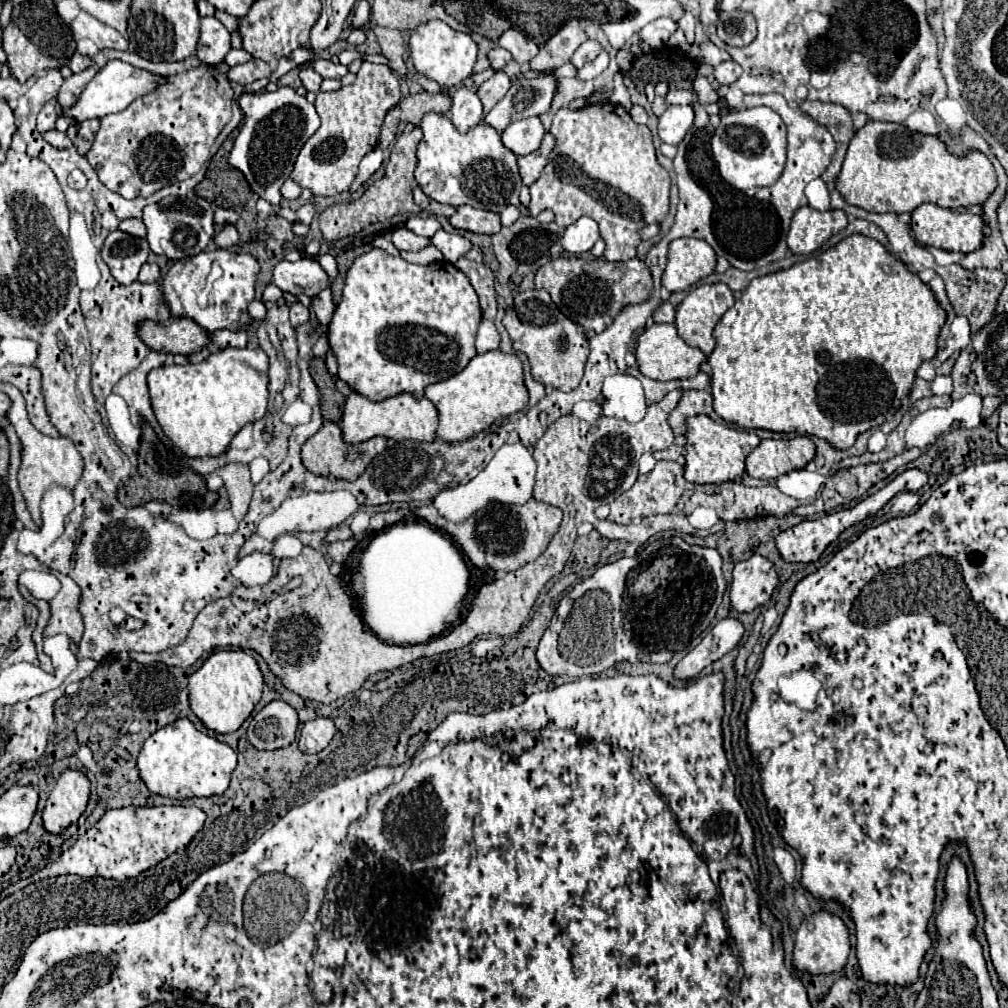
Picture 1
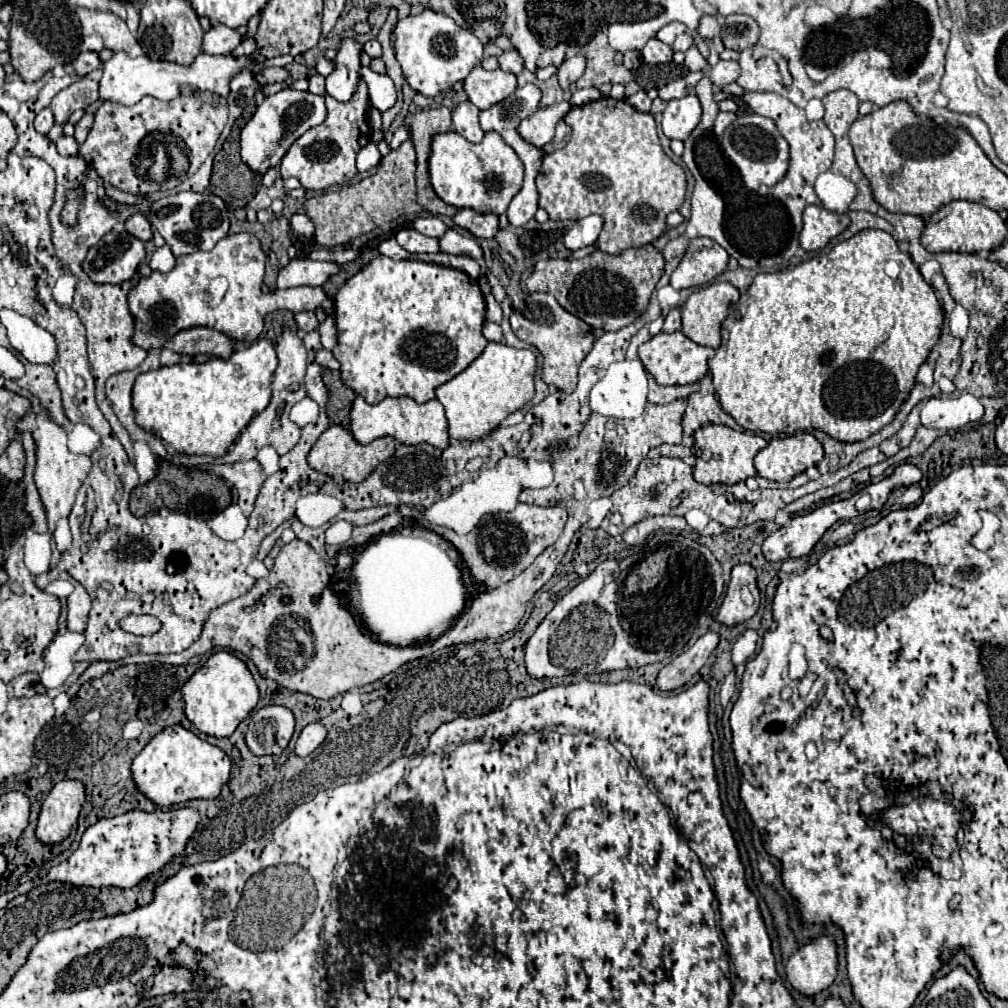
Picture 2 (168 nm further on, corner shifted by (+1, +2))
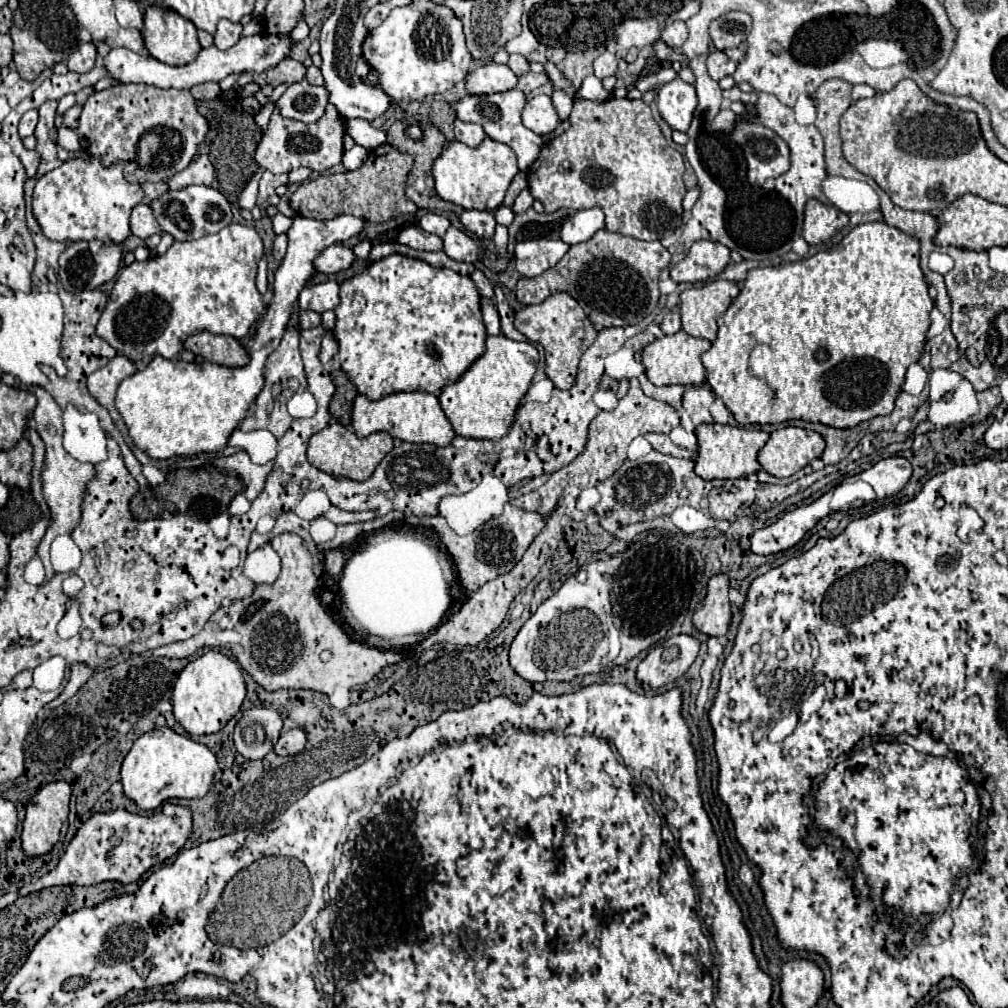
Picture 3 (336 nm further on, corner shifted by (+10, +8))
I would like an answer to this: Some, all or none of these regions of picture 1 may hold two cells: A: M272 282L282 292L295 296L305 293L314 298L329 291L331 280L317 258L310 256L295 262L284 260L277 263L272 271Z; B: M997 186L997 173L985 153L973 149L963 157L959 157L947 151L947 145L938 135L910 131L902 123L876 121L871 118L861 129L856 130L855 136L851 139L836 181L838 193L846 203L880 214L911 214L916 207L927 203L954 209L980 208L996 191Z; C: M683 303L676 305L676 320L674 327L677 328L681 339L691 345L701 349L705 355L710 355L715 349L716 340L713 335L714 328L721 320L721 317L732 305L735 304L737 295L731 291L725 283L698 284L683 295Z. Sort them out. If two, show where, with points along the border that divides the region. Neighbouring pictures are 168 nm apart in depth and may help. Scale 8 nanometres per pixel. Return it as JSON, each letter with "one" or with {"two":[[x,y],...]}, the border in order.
{"A":"one","B":"one","C":"one"}

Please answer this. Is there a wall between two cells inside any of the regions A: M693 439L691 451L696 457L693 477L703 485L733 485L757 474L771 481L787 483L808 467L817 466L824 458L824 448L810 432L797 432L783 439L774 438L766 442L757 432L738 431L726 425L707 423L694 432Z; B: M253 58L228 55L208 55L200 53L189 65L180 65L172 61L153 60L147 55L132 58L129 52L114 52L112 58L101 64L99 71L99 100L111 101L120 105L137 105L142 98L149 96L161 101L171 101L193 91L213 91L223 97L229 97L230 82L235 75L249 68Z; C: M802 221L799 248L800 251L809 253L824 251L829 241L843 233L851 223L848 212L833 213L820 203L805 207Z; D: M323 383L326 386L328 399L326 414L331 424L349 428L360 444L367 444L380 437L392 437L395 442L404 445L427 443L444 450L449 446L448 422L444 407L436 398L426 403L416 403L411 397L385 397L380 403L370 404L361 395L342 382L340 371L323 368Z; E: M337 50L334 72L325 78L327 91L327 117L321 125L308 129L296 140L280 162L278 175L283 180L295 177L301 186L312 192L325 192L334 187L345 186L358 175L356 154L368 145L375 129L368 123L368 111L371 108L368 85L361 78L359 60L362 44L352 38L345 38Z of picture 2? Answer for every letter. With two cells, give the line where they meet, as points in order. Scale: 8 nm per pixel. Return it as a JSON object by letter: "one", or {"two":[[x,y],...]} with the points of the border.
{"A":{"two":[[767,442],[753,457],[752,463],[757,473]]},"B":"one","C":"one","D":{"two":[[357,395],[351,402],[349,427]]},"E":{"two":[[360,77],[354,85],[353,92],[348,100],[338,100],[331,94],[327,94]]}}

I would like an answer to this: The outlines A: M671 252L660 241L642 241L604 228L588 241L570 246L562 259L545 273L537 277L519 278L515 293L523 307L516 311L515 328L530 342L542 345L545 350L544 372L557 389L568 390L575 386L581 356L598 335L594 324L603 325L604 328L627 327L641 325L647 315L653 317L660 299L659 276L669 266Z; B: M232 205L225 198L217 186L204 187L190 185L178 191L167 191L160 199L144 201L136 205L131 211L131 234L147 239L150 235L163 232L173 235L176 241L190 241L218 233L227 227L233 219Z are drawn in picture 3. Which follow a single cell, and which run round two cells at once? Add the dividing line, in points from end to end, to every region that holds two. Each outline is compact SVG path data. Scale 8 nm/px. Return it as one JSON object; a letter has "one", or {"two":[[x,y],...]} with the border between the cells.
{"A":{"two":[[523,306],[536,304],[553,292],[565,290],[594,323]]},"B":{"two":[[150,202],[153,216],[163,231]]}}

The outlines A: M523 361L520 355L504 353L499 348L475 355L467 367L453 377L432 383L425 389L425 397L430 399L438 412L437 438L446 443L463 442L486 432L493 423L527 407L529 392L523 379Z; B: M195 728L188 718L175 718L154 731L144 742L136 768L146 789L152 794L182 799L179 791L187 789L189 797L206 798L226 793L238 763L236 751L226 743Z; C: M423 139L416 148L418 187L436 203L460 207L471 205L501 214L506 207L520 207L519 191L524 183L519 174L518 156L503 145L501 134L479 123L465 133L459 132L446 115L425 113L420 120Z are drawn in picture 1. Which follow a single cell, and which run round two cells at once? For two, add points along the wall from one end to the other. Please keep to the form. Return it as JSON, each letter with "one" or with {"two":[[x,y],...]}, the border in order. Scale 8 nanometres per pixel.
{"A":"one","B":"one","C":"one"}

